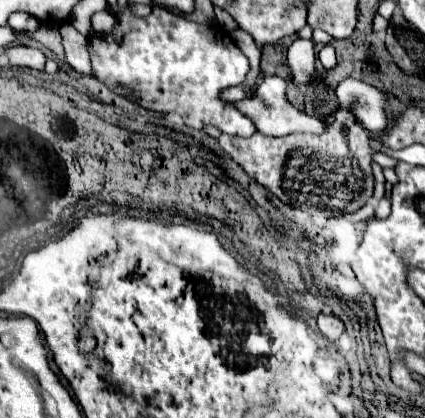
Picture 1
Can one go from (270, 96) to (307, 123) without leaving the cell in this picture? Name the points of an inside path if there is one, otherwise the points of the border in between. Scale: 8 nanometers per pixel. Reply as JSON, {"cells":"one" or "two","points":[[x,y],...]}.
{"cells":"one","points":[[288,111]]}

